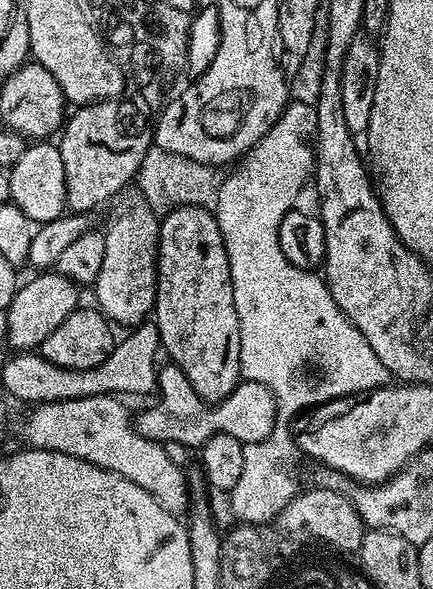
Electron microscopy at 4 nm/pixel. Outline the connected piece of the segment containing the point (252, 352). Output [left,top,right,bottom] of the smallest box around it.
[214,102,390,455]

